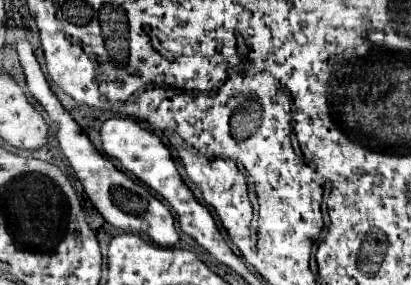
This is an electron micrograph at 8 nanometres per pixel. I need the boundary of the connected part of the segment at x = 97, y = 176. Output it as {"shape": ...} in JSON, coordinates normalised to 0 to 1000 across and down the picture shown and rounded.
{"shape":[[[44,144],[44,193],[49,193],[49,228],[58,242],[58,263],[63,263],[68,319],[107,375],[112,404],[136,439],[136,488],[146,502],[146,523],[151,523],[156,551],[170,565],[175,593],[185,600],[190,628],[200,635],[204,670],[219,691],[219,705],[234,726],[234,740],[268,789],[277,789],[287,804],[321,811],[321,818],[350,818],[375,853],[384,853],[394,867],[423,867],[423,860],[433,860],[438,832],[428,818],[414,733],[394,705],[384,705],[345,642],[331,642],[326,628],[316,628],[307,607],[297,607],[292,593],[282,593],[268,558],[253,558],[229,523],[229,509],[219,502],[219,488],[195,460],[190,432],[165,404],[165,389],[146,368],[141,340],[122,319],[122,298],[117,298],[117,284],[112,284],[112,270],[107,270],[107,256],[97,242],[97,221],[88,214],[78,158],[68,144]]]}

